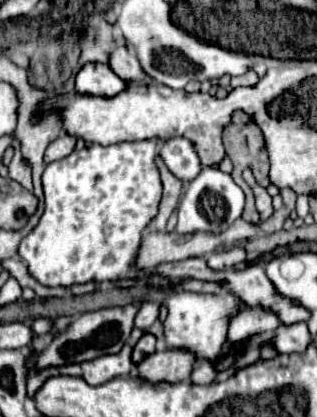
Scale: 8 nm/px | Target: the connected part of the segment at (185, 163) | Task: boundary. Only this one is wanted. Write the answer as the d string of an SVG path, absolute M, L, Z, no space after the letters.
M173 137L159 141L159 155L167 169L181 181L191 181L201 171L201 161L193 151L193 145L185 137Z

